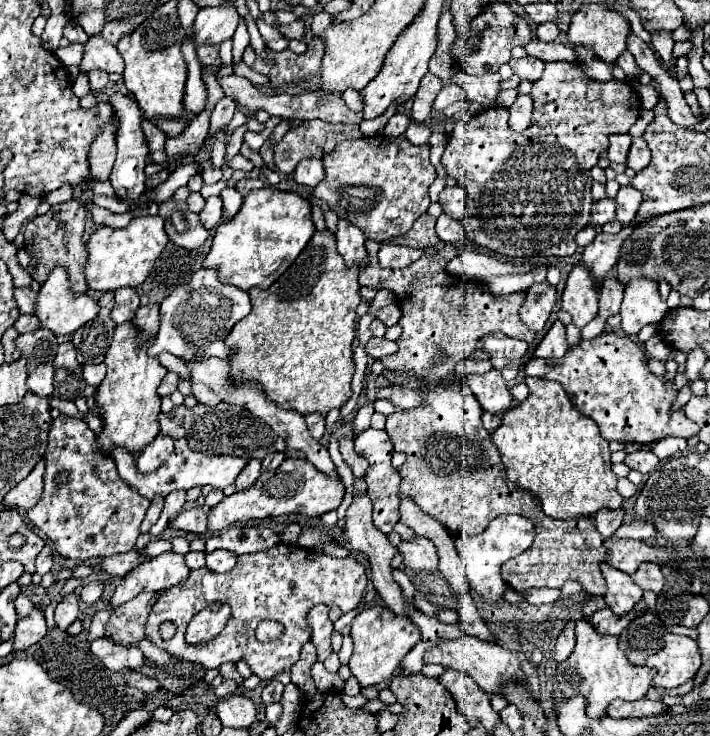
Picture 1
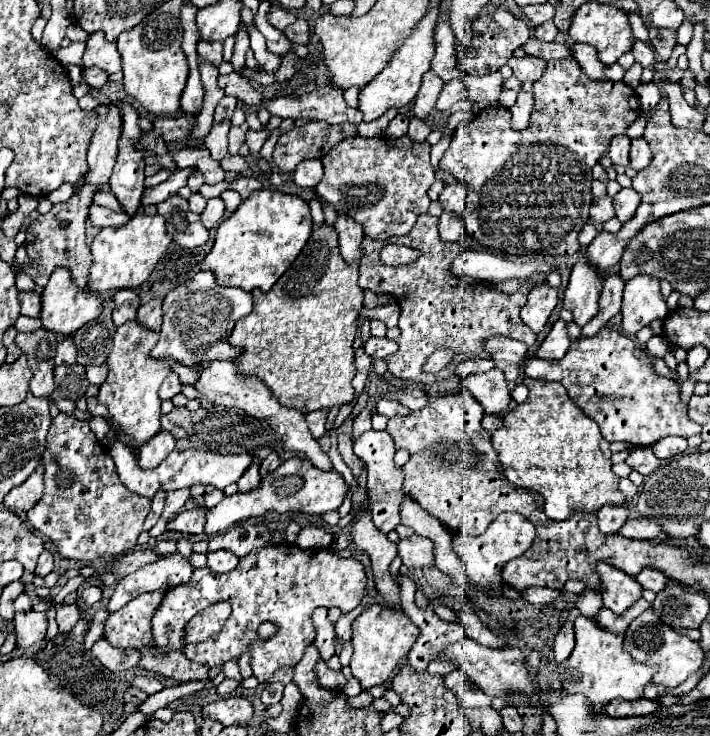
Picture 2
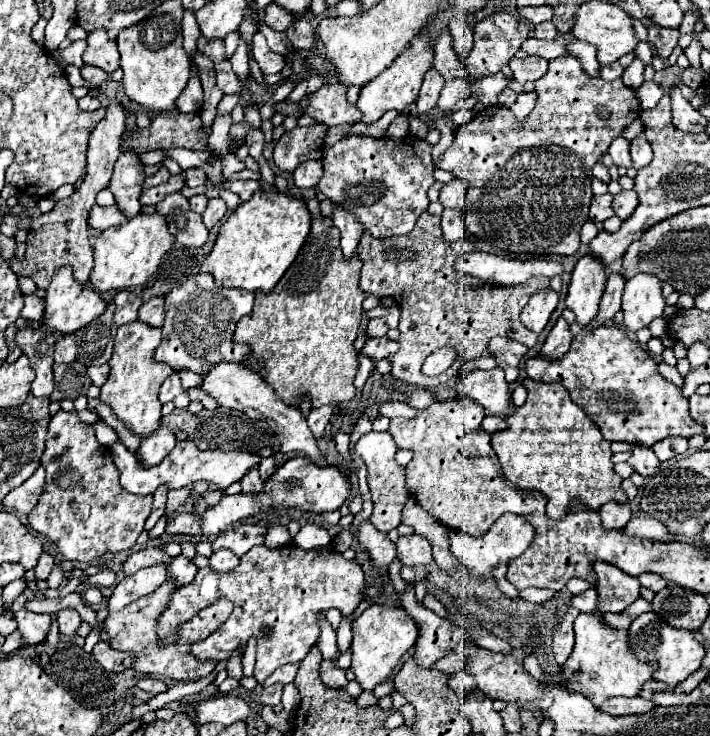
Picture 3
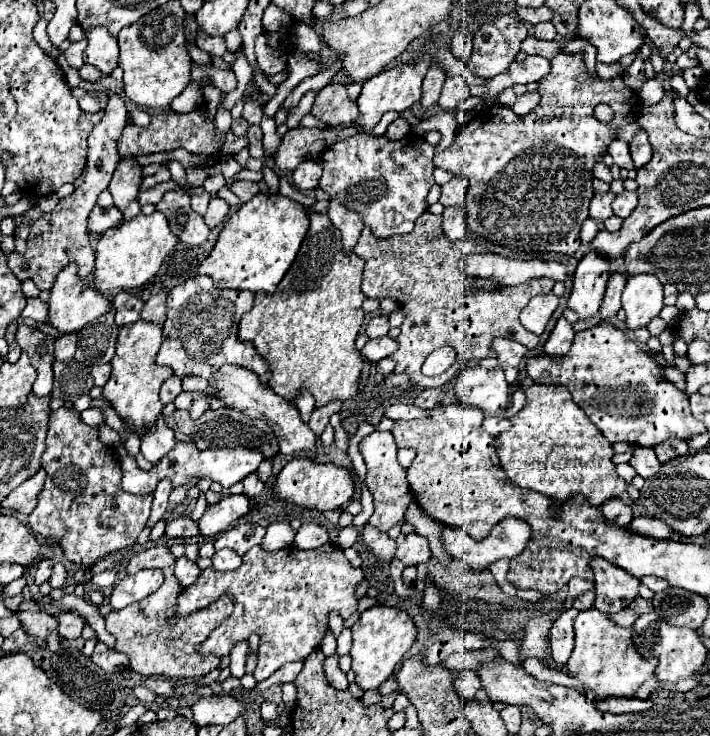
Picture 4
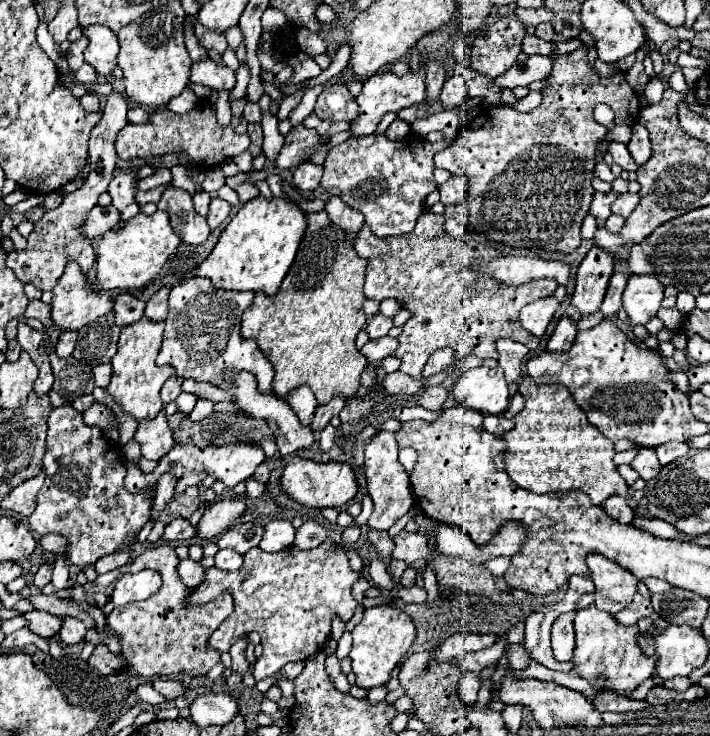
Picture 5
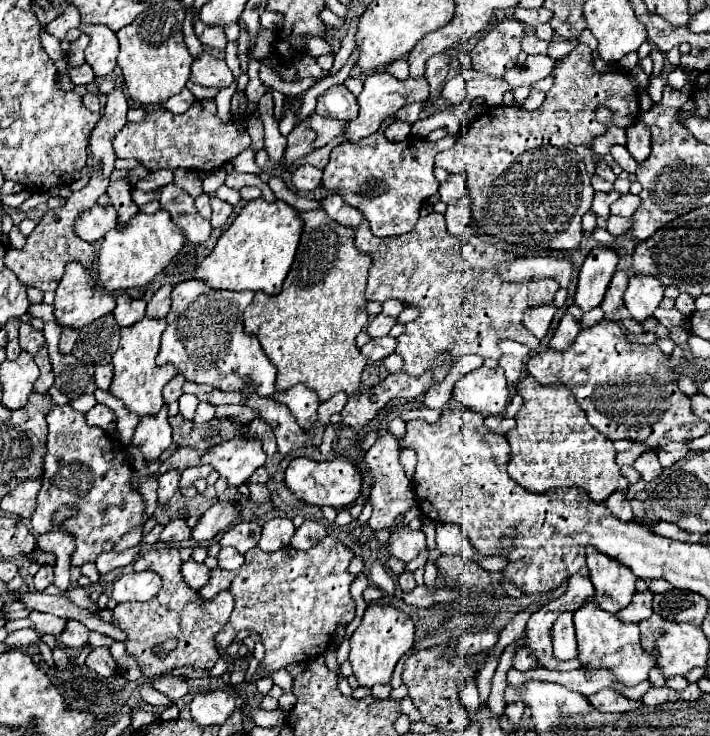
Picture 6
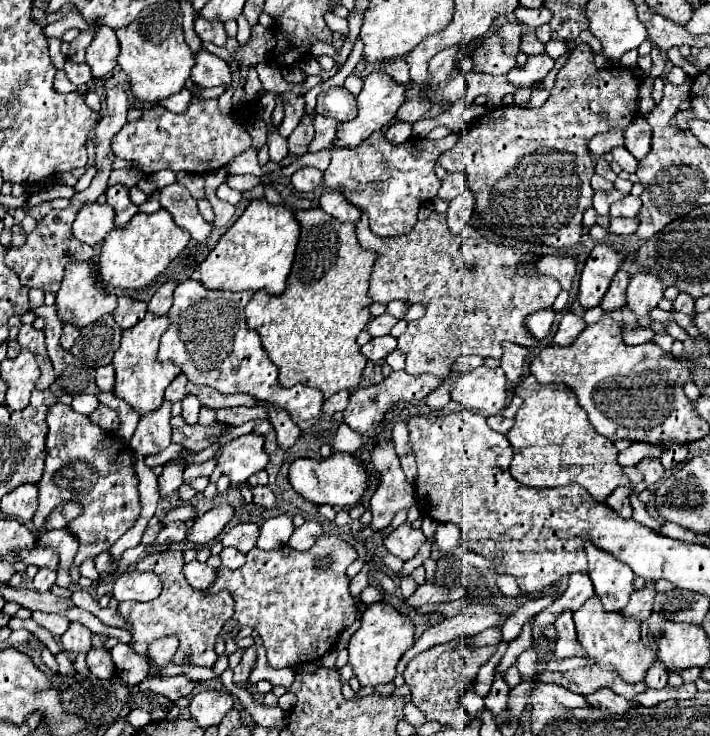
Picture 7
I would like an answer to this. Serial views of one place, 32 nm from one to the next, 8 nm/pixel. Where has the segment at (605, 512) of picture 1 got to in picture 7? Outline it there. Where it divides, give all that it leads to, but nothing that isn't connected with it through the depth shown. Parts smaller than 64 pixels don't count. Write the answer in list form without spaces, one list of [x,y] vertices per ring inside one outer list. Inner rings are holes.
[[[624,486],[624,488],[616,488],[616,492],[612,492],[612,496],[608,496],[606,504],[620,516],[620,518],[632,518],[632,506],[630,506],[630,496],[632,486]]]

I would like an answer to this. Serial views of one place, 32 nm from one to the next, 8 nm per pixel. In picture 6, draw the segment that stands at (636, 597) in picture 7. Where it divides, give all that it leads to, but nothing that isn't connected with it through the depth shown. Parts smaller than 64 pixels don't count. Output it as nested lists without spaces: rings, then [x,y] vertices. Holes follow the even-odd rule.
[[[648,590],[648,592],[636,592],[628,608],[620,610],[616,616],[620,616],[620,620],[624,622],[640,622],[644,618],[650,618],[650,614],[652,614],[652,592]]]

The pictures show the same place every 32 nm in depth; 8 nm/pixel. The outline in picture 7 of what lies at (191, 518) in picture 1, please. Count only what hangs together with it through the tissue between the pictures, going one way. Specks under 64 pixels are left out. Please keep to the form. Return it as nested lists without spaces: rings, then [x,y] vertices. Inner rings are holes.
[[[170,522],[162,528],[156,542],[158,544],[170,544],[170,542],[182,542],[188,536],[188,528],[184,522]]]

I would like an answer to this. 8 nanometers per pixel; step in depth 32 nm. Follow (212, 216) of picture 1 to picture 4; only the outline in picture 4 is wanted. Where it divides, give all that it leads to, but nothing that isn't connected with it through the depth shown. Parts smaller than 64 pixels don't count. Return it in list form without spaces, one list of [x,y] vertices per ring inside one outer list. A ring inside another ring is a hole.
[[[212,198],[208,204],[208,210],[204,214],[204,222],[208,228],[214,228],[220,222],[224,222],[226,214],[228,214],[228,204],[222,198]]]

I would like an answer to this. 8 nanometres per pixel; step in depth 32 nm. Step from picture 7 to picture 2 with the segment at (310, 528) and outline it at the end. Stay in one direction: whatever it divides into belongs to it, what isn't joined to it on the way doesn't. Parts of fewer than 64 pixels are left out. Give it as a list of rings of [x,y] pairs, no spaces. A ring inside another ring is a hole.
[[[306,526],[300,530],[298,538],[296,538],[296,546],[300,546],[302,550],[308,550],[308,548],[324,548],[332,542],[332,536],[316,526]]]

